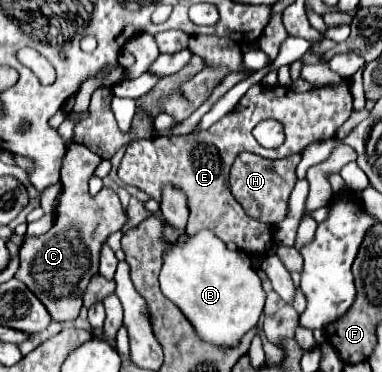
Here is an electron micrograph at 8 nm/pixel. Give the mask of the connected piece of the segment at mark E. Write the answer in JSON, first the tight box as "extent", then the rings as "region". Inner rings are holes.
{"extent":[117,80,353,254],"region":[[[343,80],[339,86],[311,88],[305,94],[299,94],[285,86],[263,88],[261,84],[255,84],[239,100],[235,112],[223,116],[203,132],[173,138],[155,136],[131,142],[127,146],[127,152],[121,160],[117,174],[123,182],[137,186],[155,200],[161,200],[161,188],[165,184],[179,186],[189,196],[191,216],[187,224],[187,234],[195,234],[197,230],[209,228],[223,242],[235,242],[239,250],[247,254],[263,254],[265,244],[271,242],[271,226],[269,224],[265,226],[263,222],[249,218],[241,208],[241,204],[233,198],[229,190],[229,168],[233,160],[243,150],[271,160],[301,154],[309,144],[333,138],[337,128],[351,116],[351,104],[353,104],[351,80]],[[265,118],[275,118],[277,122],[283,124],[285,142],[275,150],[259,146],[255,136],[251,134],[253,128]]]}

